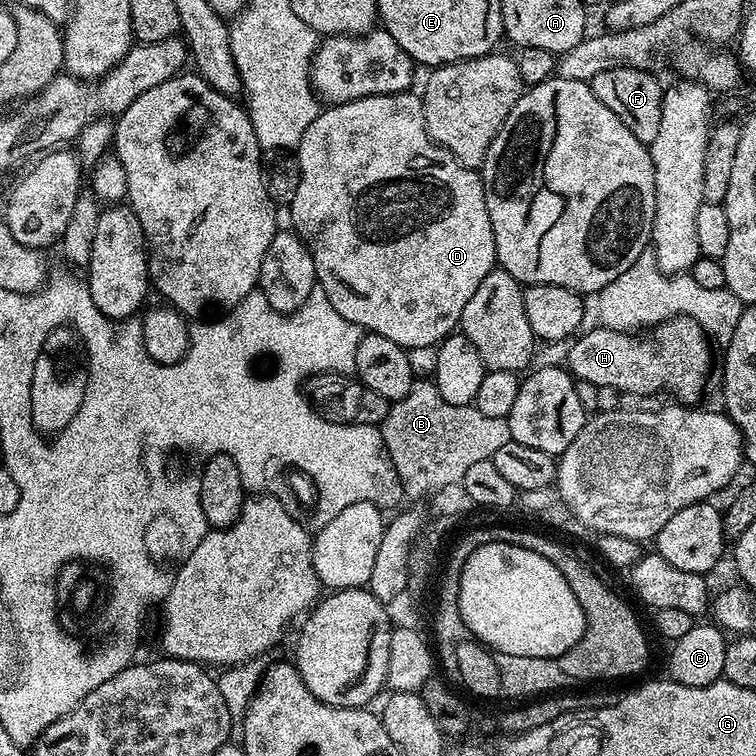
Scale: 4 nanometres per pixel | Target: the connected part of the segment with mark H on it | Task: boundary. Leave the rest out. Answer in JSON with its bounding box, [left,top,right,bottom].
[567,314,712,405]

